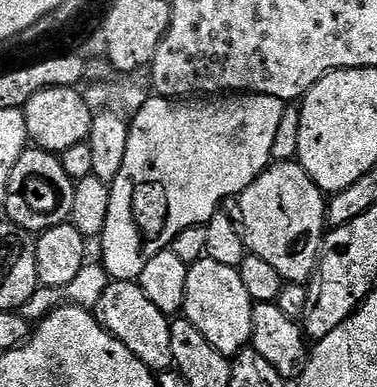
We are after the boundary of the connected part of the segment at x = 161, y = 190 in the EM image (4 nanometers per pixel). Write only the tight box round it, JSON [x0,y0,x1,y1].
[100,93,287,281]

